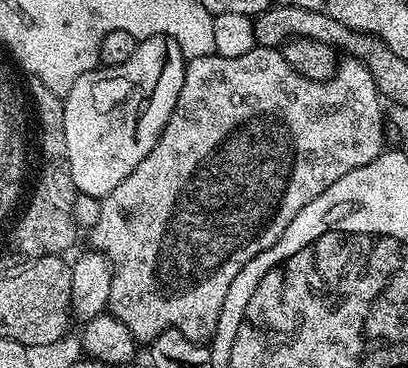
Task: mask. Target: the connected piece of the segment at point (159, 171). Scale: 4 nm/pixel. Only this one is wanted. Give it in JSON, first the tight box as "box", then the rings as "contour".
{"box":[92,45,386,344],"contour":[[[253,45],[252,50],[246,52],[246,56],[227,58],[213,52],[206,56],[187,59],[184,68],[184,79],[182,80],[182,92],[178,92],[178,104],[174,108],[170,120],[166,120],[166,128],[162,132],[158,144],[154,144],[154,148],[150,148],[150,156],[146,156],[146,160],[142,160],[142,164],[138,164],[138,168],[134,168],[134,172],[130,172],[130,176],[126,176],[126,180],[122,180],[122,184],[118,184],[118,188],[114,188],[114,192],[107,194],[99,203],[100,215],[97,216],[96,223],[92,226],[92,242],[96,245],[93,247],[99,253],[105,254],[108,257],[108,262],[112,266],[112,279],[110,280],[110,296],[108,297],[107,309],[118,320],[122,320],[122,324],[126,324],[126,328],[130,328],[130,332],[136,337],[137,343],[150,344],[158,335],[167,330],[177,330],[182,332],[182,336],[186,336],[190,340],[207,343],[218,328],[218,320],[222,316],[222,304],[226,304],[226,292],[230,292],[230,284],[234,284],[234,276],[238,276],[238,272],[242,272],[244,265],[251,258],[266,252],[266,248],[270,248],[276,243],[282,236],[282,232],[286,232],[290,220],[294,220],[294,216],[298,216],[298,212],[302,212],[302,208],[306,208],[306,204],[310,204],[310,200],[316,199],[317,196],[322,196],[322,192],[326,192],[326,188],[330,188],[330,184],[338,184],[338,180],[342,180],[342,176],[346,176],[346,172],[354,172],[354,168],[362,168],[366,164],[370,164],[370,160],[374,160],[379,154],[384,153],[386,149],[386,143],[384,143],[384,114],[380,111],[380,102],[382,103],[382,95],[380,89],[376,87],[374,76],[370,74],[363,62],[351,56],[345,57],[337,65],[335,76],[325,82],[315,82],[298,72],[294,72],[294,68],[290,68],[290,64],[286,64],[283,53],[271,46]]]}

